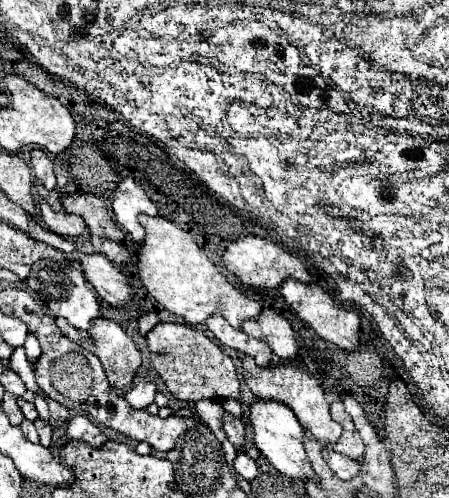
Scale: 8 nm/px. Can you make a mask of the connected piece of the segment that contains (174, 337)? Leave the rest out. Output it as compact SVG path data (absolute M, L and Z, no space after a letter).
M158 322L146 336L150 348L150 360L158 376L164 380L168 392L178 400L240 400L240 382L236 376L234 362L224 350L200 330L190 328L186 324L172 324L172 322Z

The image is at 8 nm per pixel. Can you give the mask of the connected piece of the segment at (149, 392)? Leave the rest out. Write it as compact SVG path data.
M136 382L126 394L124 394L124 400L128 400L128 404L136 410L142 410L146 408L148 404L154 402L154 394L156 394L156 386L152 382Z

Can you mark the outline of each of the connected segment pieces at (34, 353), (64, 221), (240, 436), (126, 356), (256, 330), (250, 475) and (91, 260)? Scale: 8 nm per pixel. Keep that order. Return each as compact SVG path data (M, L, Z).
M30 334L28 336L28 340L26 340L26 344L24 344L24 350L26 350L26 358L32 362L32 364L36 364L36 358L40 356L40 344L38 344L38 340Z
M46 200L38 202L38 210L40 210L40 218L48 226L48 230L52 230L64 238L76 238L86 232L86 224L84 224L84 220L80 220L80 216L66 214L66 212L58 214L46 204Z
M228 412L224 414L224 432L228 436L228 440L238 448L244 450L246 446L246 430L244 430L244 422L240 418L232 418Z
M56 318L56 324L60 326L60 330L62 330L64 336L68 336L76 344L80 344L84 350L88 350L88 352L92 352L92 354L96 354L100 358L100 362L104 366L104 372L106 372L108 382L110 382L112 388L120 390L120 388L126 388L132 382L132 378L134 378L138 366L142 364L142 360L140 360L140 352L138 352L136 344L126 336L126 332L122 330L120 324L116 324L114 320L108 320L108 318L96 318L96 320L92 320L92 326L88 330L72 328L68 324L68 320L64 320L64 318Z
M266 308L262 310L260 318L246 320L242 324L242 330L258 340L264 340L276 356L280 358L294 358L298 356L298 344L294 338L294 330L280 314Z
M238 454L238 456L234 458L234 470L236 470L242 478L246 478L248 482L252 482L252 480L256 478L256 472L258 472L256 462L254 462L248 454Z
M90 254L80 258L84 276L96 288L98 296L114 308L122 308L122 304L134 298L134 288L128 282L128 274L112 264L102 254Z

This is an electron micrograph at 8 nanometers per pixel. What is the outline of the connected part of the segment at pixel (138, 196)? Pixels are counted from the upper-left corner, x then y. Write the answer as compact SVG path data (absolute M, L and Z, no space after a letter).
M122 180L120 186L114 192L112 200L112 210L116 216L118 226L122 226L134 242L142 244L144 242L144 228L138 222L140 214L148 216L158 216L156 204L148 198L142 186L138 186L134 180Z

